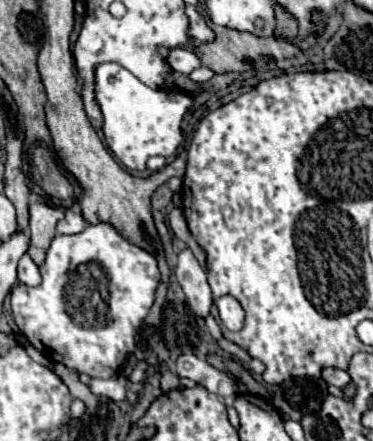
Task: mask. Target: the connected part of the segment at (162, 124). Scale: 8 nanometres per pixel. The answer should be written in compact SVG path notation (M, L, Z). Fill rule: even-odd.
M108 62L108 64L100 64L94 70L94 98L100 106L100 112L104 116L104 138L108 148L112 150L112 154L130 170L144 170L146 168L146 160L150 156L174 156L180 142L182 142L182 118L186 114L186 110L192 106L192 98L180 90L164 90L164 88L156 88L152 90L150 86L142 84L138 78L134 78L126 68L122 68L120 64Z

